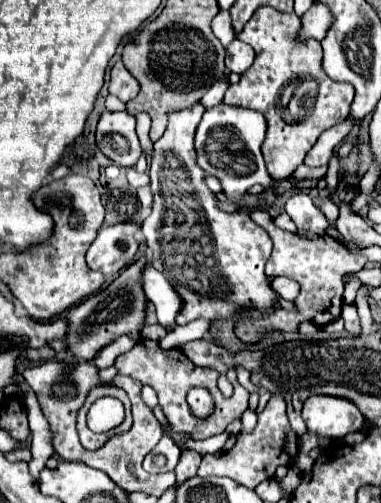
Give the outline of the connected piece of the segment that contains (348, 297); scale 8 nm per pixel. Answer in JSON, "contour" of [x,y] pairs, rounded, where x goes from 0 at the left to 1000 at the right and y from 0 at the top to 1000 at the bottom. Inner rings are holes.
{"contour":[[[934,553],[911,555],[903,569],[900,600],[911,604],[927,602],[948,567],[950,563]]]}

